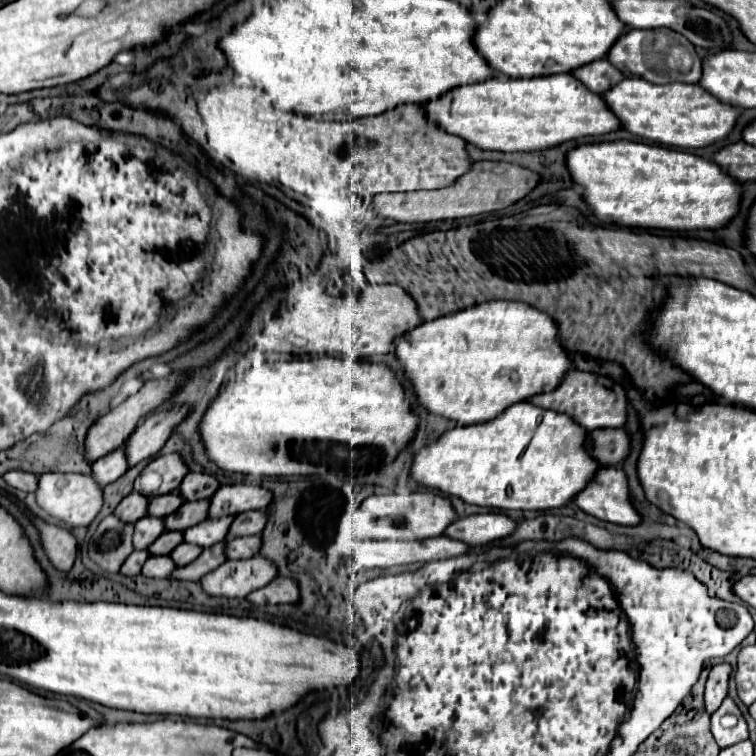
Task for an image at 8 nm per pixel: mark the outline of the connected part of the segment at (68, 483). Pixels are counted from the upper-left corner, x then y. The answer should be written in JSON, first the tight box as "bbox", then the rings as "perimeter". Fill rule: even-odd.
{"bbox":[35,473,103,527],"perimeter":[[[43,473],[37,477],[35,497],[37,497],[37,505],[45,513],[71,527],[87,527],[95,519],[103,503],[101,487],[97,487],[91,475],[83,475],[83,473]]]}

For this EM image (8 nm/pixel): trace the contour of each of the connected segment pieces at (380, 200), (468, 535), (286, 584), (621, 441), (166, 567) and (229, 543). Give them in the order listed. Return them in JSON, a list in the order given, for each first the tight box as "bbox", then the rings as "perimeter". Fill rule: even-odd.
[{"bbox":[371,161,539,223],"perimeter":[[[475,161],[471,169],[461,175],[455,183],[435,191],[409,191],[409,193],[379,193],[371,197],[371,209],[399,223],[429,223],[443,219],[459,219],[471,217],[487,211],[499,211],[525,197],[535,185],[539,177],[537,173],[523,169],[513,163],[495,163],[495,161]]]},{"bbox":[445,513,515,545],"perimeter":[[[485,513],[485,515],[469,515],[459,517],[445,529],[445,535],[457,541],[463,541],[467,545],[489,545],[495,539],[507,537],[515,529],[515,521],[497,515],[497,513]]]},{"bbox":[247,577,299,605],"perimeter":[[[277,577],[269,585],[253,591],[247,595],[247,601],[253,605],[277,605],[277,603],[297,603],[299,601],[299,589],[293,579]]]},{"bbox":[589,429,631,465],"perimeter":[[[623,429],[589,431],[589,451],[599,465],[619,465],[631,451],[631,441]]]},{"bbox":[143,555,175,579],"perimeter":[[[163,555],[163,557],[149,557],[147,561],[145,561],[145,565],[143,565],[143,575],[145,577],[155,577],[155,579],[165,579],[165,577],[169,577],[169,573],[175,569],[175,565],[173,565],[173,561],[167,557],[167,555]]]},{"bbox":[225,537,261,559],"perimeter":[[[237,537],[225,541],[225,557],[227,559],[249,559],[257,555],[257,549],[261,547],[261,537]]]}]

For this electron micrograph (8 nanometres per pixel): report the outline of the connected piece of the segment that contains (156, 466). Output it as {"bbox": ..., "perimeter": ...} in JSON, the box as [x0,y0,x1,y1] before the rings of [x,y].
{"bbox":[143,453,187,495],"perimeter":[[[171,453],[171,455],[161,455],[157,459],[153,459],[145,469],[143,473],[149,473],[149,471],[155,471],[163,477],[163,483],[161,487],[155,491],[155,495],[167,495],[167,493],[173,493],[179,489],[183,477],[187,475],[187,467],[185,463],[181,461],[179,455]]]}

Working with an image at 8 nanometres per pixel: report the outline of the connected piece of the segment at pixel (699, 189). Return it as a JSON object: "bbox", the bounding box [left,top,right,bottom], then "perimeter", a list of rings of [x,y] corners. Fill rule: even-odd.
{"bbox":[567,141,741,229],"perimeter":[[[601,141],[583,143],[567,151],[567,171],[575,185],[583,187],[583,199],[591,211],[603,223],[615,223],[625,227],[647,227],[647,229],[719,229],[739,209],[741,187],[713,161],[701,159],[693,153],[683,153],[659,145],[635,143],[635,141]]]}

